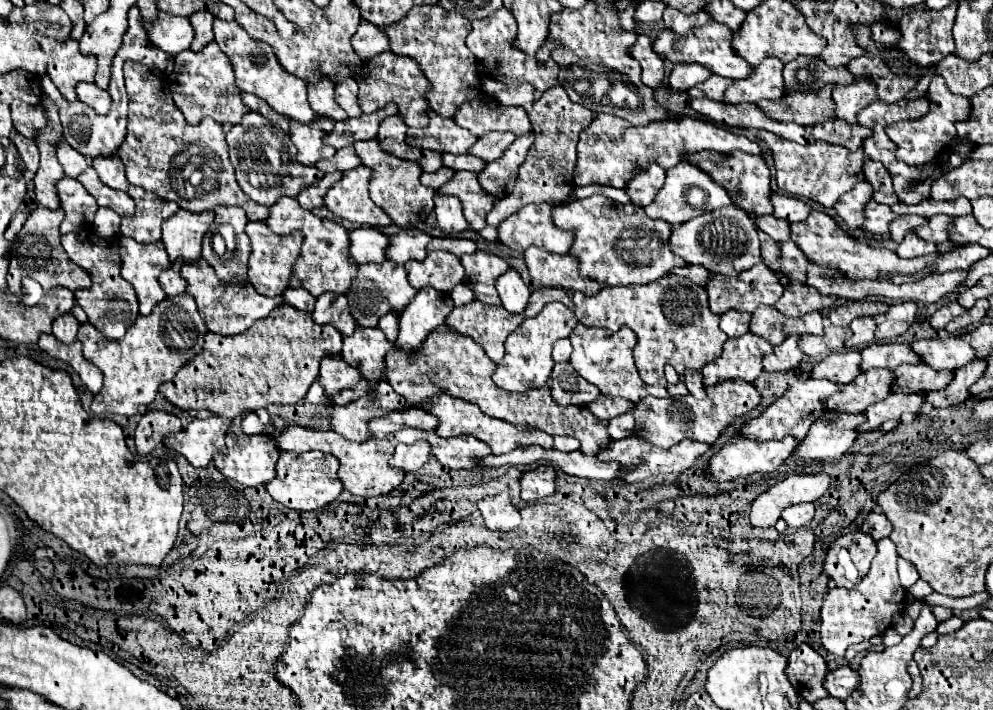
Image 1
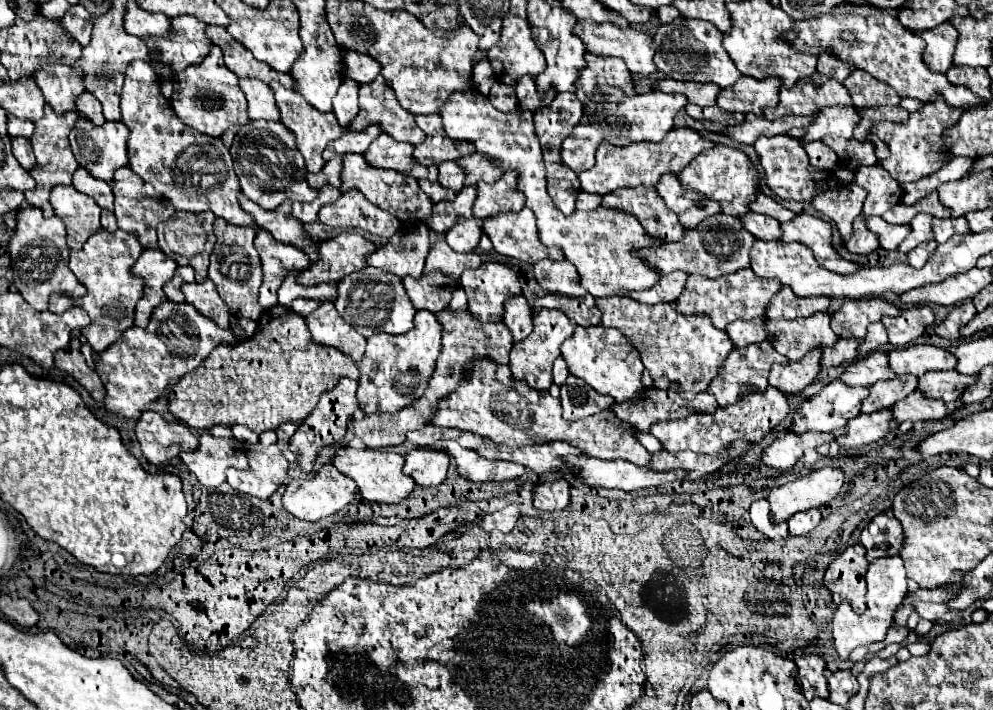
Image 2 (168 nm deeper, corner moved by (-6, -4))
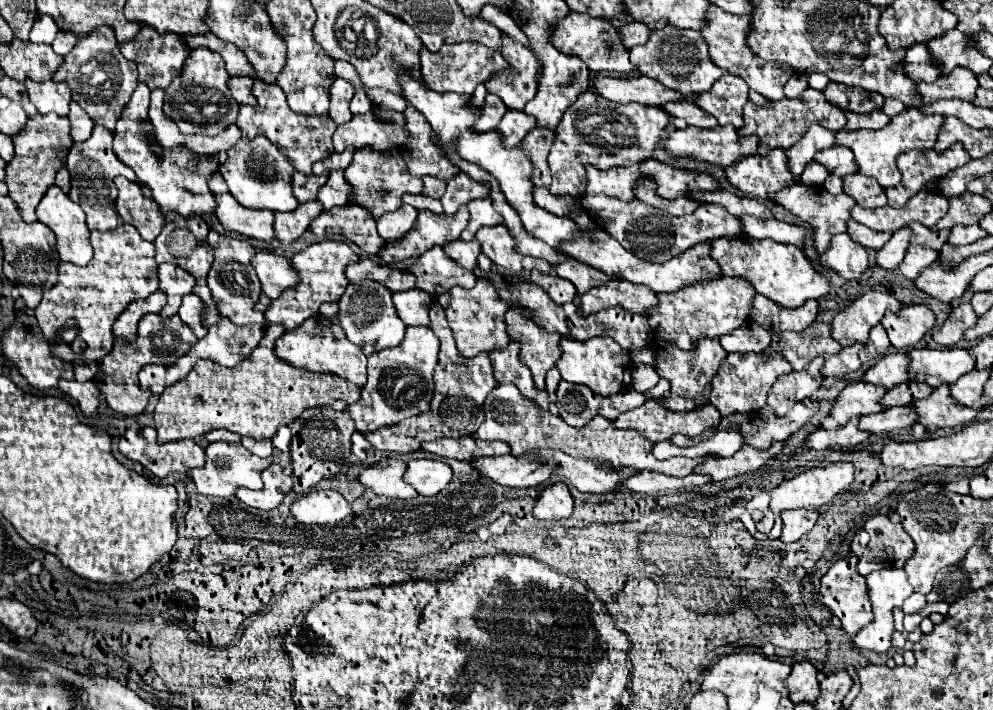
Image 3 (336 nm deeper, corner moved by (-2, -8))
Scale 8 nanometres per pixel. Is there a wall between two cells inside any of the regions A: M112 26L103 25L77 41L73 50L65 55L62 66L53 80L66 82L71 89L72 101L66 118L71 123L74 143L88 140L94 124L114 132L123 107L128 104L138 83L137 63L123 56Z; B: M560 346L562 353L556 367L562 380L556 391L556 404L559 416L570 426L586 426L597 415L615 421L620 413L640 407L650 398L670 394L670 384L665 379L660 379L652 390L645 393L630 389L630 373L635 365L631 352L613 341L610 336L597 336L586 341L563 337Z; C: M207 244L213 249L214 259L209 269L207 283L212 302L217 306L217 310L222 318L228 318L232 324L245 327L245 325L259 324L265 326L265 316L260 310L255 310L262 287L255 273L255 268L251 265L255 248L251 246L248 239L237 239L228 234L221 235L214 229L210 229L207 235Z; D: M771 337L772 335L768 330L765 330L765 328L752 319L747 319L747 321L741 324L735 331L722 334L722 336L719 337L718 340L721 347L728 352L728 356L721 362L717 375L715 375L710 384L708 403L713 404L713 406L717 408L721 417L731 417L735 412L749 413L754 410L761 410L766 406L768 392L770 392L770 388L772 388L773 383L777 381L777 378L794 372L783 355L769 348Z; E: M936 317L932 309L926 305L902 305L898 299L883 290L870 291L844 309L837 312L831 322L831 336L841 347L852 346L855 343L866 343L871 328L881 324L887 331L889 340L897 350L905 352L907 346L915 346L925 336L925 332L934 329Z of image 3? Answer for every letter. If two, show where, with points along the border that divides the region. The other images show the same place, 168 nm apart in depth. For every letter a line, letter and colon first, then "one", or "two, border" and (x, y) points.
A: two, border (72, 100), (74, 99), (87, 112), (94, 123)
B: two, border (562, 380), (584, 384), (604, 396), (629, 389)
C: one
D: two, border (768, 348), (757, 352), (736, 351), (728, 353)
E: two, border (903, 306), (898, 311), (888, 310), (882, 316), (880, 323)

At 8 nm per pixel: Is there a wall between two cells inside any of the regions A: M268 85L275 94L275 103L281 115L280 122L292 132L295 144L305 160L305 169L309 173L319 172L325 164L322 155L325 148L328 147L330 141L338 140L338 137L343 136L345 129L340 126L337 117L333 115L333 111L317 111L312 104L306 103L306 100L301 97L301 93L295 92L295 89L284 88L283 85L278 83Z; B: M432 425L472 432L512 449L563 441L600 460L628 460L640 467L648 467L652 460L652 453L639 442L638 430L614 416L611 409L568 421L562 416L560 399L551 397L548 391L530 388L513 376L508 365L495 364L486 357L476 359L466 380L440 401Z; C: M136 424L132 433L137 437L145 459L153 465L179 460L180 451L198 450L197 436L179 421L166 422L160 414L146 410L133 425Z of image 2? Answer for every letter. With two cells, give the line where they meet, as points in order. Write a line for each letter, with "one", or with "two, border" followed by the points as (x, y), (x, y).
A: one
B: one
C: one

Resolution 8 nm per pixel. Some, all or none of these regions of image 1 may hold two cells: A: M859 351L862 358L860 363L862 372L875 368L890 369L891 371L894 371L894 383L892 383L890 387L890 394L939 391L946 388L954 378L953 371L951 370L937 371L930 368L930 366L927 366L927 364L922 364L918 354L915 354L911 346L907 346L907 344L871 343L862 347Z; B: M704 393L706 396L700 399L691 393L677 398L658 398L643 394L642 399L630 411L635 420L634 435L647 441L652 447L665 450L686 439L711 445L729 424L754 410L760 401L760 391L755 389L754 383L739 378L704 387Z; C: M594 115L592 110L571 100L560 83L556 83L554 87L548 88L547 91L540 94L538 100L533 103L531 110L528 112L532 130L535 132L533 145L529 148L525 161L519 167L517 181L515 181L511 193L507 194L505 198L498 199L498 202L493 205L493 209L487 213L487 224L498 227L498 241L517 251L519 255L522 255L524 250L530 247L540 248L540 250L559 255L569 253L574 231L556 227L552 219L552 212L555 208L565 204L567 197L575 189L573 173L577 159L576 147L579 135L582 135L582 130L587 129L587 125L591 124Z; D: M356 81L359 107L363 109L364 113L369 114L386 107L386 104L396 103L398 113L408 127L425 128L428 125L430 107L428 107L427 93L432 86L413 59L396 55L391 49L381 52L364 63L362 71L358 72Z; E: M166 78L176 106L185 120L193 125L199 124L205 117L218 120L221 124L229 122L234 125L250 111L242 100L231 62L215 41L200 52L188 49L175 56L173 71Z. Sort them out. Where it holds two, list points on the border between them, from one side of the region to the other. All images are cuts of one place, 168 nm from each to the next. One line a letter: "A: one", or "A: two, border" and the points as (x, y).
A: two, border (920, 363), (903, 363), (893, 370)
B: one
C: two, border (562, 204), (560, 202), (556, 204), (550, 202), (528, 203), (509, 215), (498, 227)
D: one
E: one

